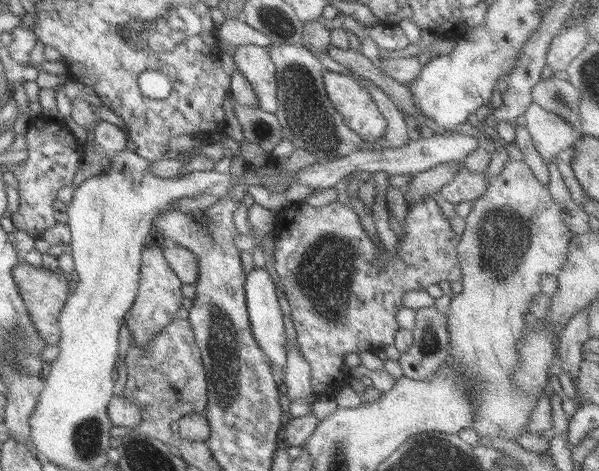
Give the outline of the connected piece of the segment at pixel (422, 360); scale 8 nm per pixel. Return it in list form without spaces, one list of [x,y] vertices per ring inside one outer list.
[[[435,305],[415,311],[411,343],[397,360],[403,377],[426,379],[449,360],[446,322],[445,314],[441,314]]]

